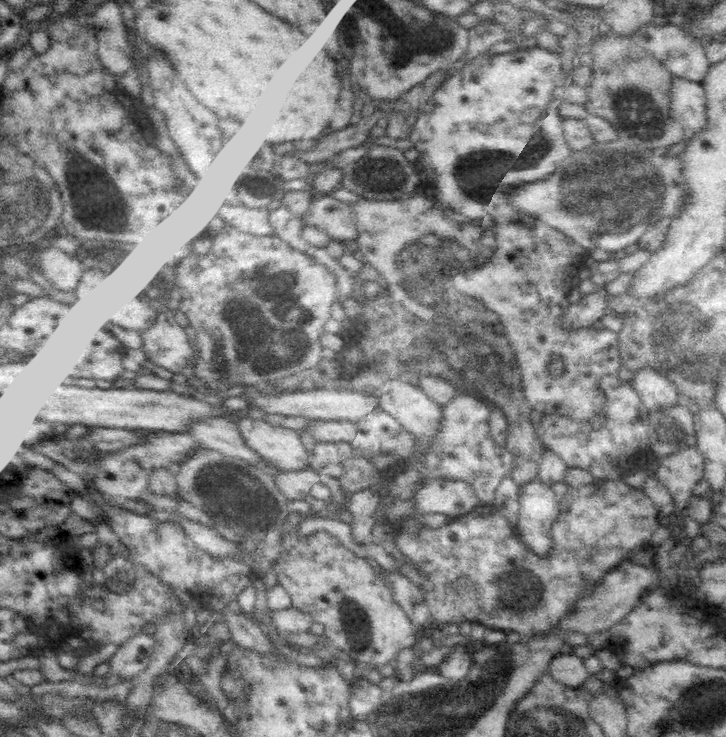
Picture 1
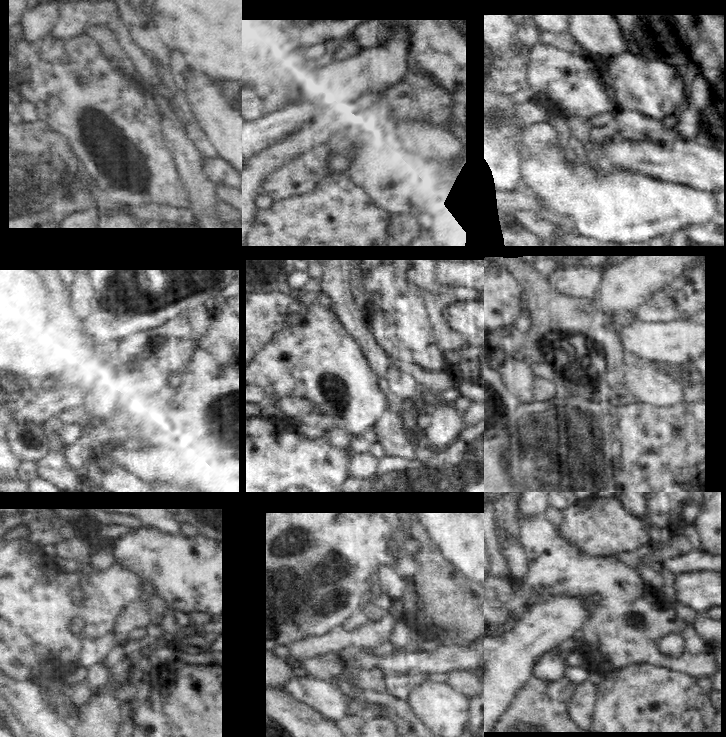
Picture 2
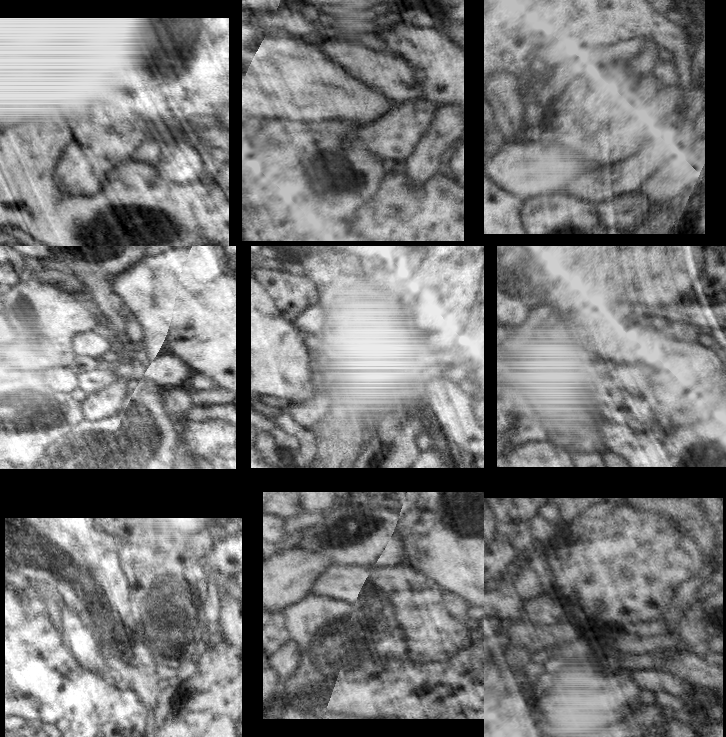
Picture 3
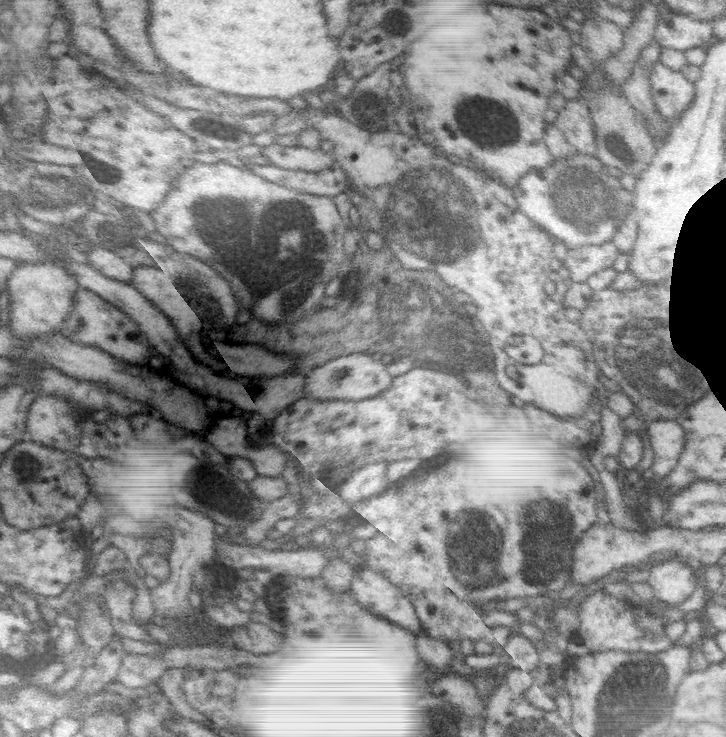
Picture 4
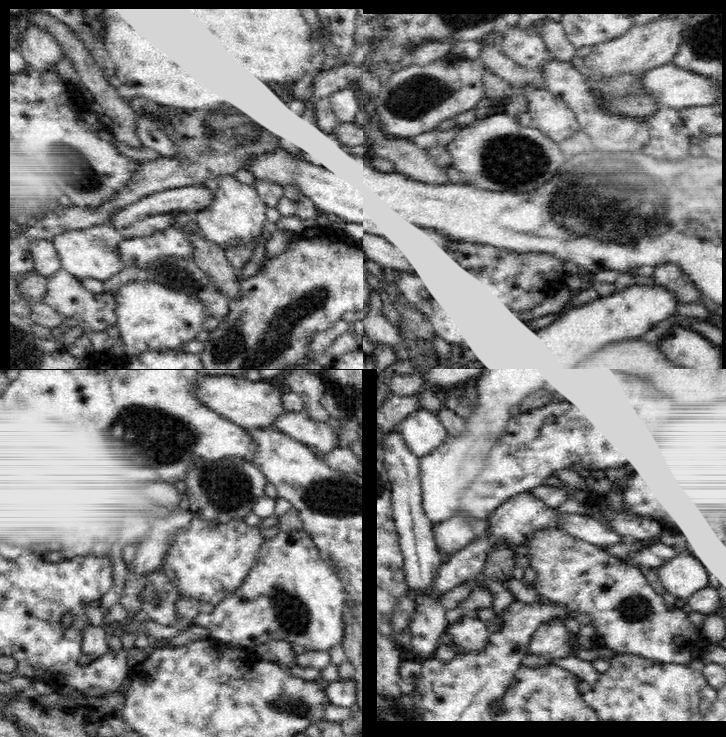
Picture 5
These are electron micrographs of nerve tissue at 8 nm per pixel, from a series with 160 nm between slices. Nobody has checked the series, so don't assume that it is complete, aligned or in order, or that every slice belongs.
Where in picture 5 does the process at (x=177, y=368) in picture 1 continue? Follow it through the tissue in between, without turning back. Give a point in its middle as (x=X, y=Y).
(x=152, y=318)

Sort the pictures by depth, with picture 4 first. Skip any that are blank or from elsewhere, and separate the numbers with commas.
4, 1, 2, 5, 3

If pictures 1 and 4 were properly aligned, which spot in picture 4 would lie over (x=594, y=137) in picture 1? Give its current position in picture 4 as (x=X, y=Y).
(x=565, y=139)

